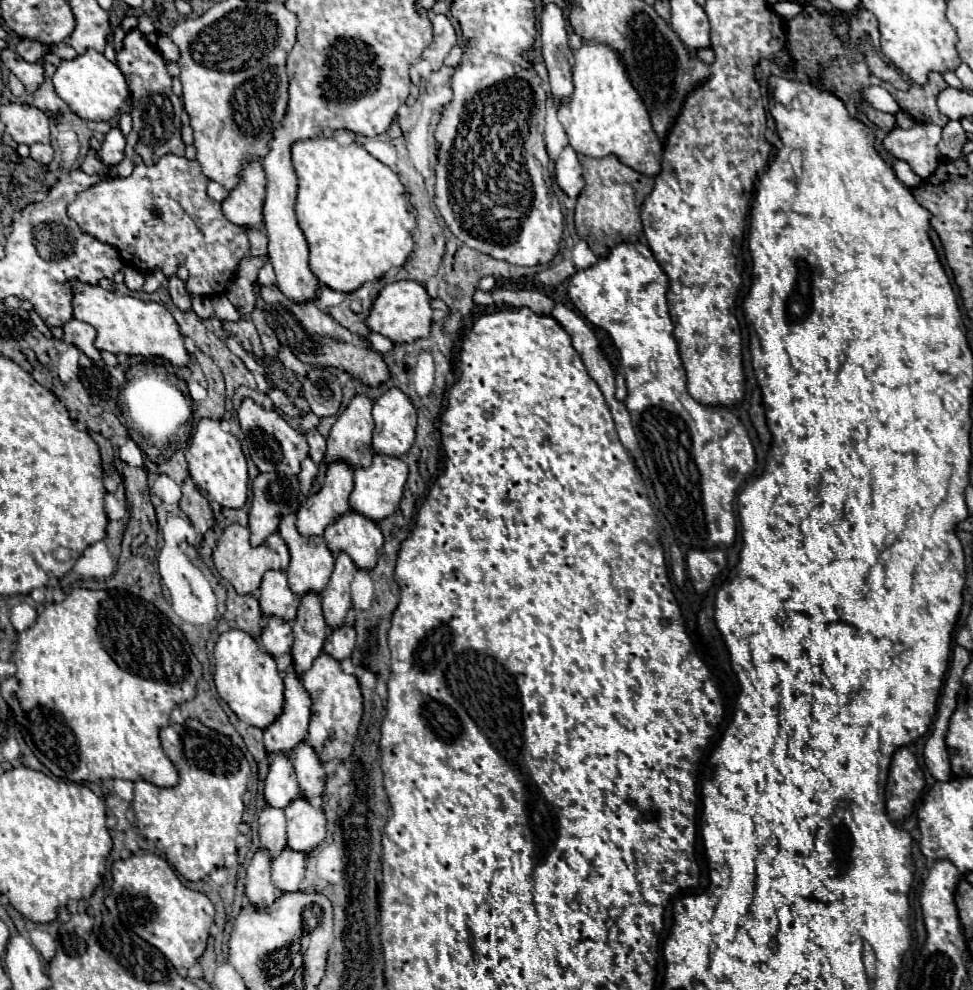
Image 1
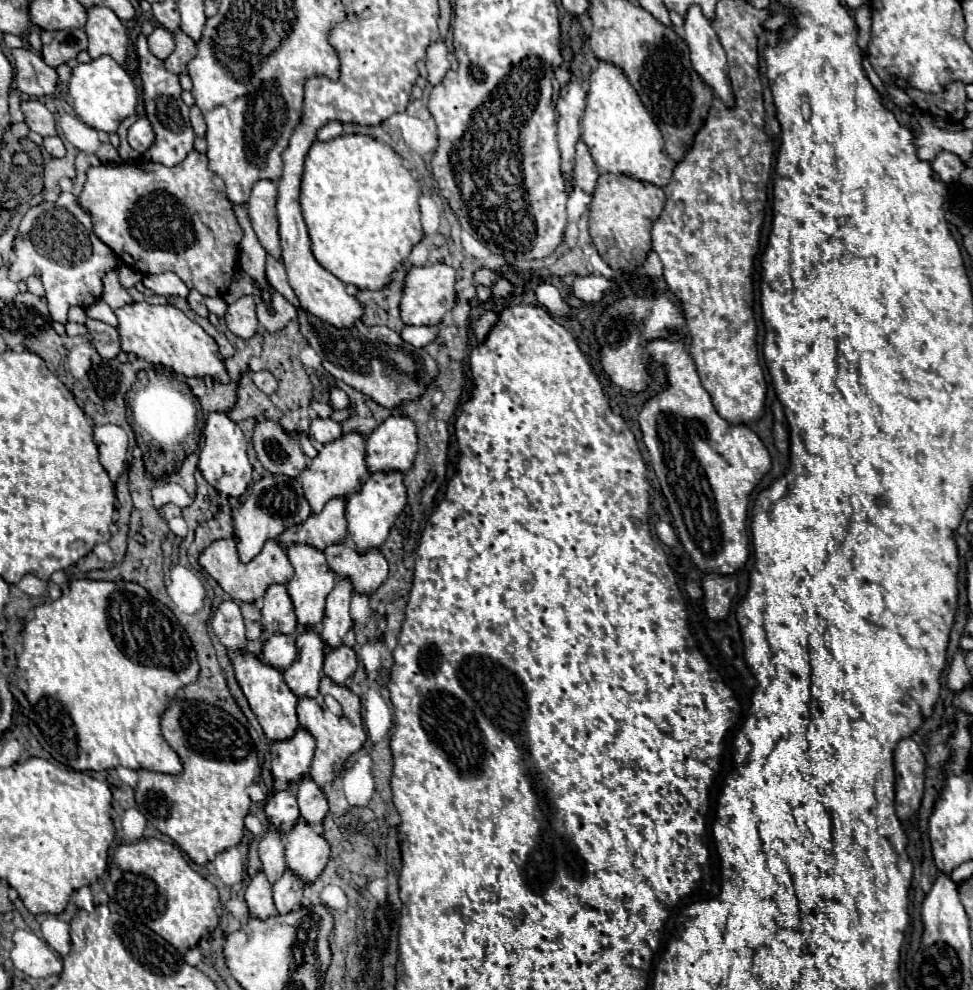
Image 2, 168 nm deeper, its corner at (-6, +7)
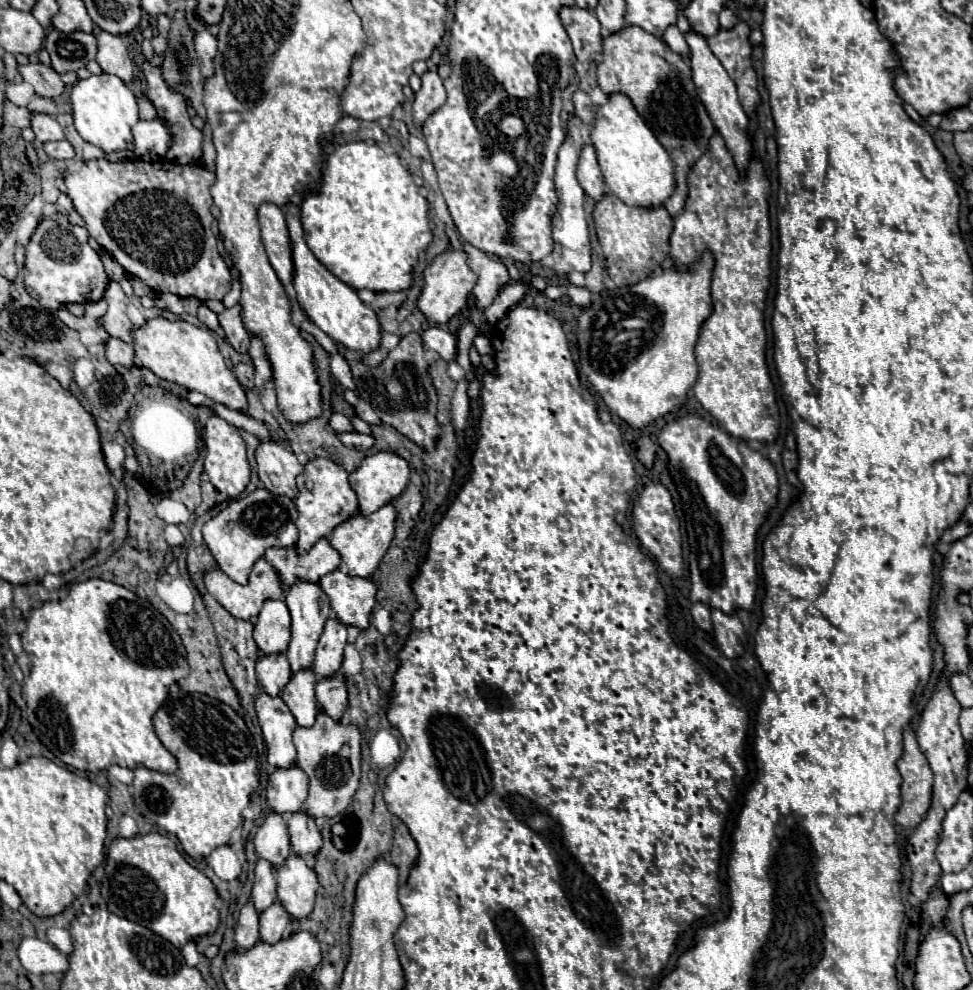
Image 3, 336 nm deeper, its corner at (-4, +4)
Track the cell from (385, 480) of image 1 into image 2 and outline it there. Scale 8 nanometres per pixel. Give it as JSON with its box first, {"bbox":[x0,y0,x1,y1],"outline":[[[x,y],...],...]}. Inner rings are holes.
{"bbox":[346,472,406,554],"outline":[[[376,472],[368,478],[368,482],[362,486],[360,492],[346,498],[346,522],[348,522],[348,534],[352,540],[352,546],[358,554],[364,554],[368,550],[380,548],[384,540],[388,538],[390,528],[394,526],[396,518],[400,516],[402,508],[406,506],[406,488],[404,488],[404,476],[400,472]]]}

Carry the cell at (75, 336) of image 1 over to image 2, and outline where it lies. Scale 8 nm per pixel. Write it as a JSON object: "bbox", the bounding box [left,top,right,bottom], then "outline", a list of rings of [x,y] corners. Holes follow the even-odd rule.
{"bbox":[86,318,122,360],"outline":[[[88,318],[86,324],[90,328],[90,340],[104,360],[112,360],[122,352],[120,336],[114,326],[108,326],[108,324],[92,320],[92,318]]]}

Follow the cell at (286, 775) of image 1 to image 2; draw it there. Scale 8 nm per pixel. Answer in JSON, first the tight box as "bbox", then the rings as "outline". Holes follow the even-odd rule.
{"bbox":[264,788,300,832],"outline":[[[280,788],[264,806],[264,812],[272,826],[280,826],[280,832],[288,832],[300,818],[294,792],[290,788]]]}

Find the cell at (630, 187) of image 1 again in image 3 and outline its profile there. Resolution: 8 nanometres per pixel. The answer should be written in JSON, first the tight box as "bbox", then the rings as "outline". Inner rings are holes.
{"bbox":[592,193,672,285],"outline":[[[606,193],[594,205],[592,217],[596,225],[596,237],[604,253],[606,271],[616,285],[634,285],[646,279],[662,263],[672,229],[672,217],[662,205],[630,207],[616,195]]]}

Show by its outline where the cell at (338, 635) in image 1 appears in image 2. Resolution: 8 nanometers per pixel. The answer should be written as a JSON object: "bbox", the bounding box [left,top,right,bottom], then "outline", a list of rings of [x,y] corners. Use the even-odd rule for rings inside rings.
{"bbox":[324,646,358,686],"outline":[[[340,646],[336,650],[328,650],[324,658],[324,676],[328,676],[334,684],[344,686],[346,680],[356,672],[358,660],[352,648]]]}

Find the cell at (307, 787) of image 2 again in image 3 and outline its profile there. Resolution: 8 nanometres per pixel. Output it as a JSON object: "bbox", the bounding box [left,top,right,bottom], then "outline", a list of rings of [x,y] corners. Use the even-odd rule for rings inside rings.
{"bbox":[288,811,322,855],"outline":[[[306,811],[290,813],[288,829],[290,829],[290,843],[292,843],[294,853],[298,853],[298,855],[318,853],[318,849],[322,847],[320,829]]]}

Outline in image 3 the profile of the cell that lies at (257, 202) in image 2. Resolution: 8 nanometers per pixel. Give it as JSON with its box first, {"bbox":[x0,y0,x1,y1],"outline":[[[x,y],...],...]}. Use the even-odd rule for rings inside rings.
{"bbox":[258,203,292,285],"outline":[[[262,203],[258,207],[258,223],[262,231],[262,243],[268,253],[268,261],[276,271],[282,285],[292,283],[292,251],[286,229],[284,213],[274,203]]]}

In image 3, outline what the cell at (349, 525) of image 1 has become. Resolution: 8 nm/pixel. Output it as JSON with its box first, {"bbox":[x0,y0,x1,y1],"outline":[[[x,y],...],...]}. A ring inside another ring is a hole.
{"bbox":[320,569,376,629],"outline":[[[334,569],[320,579],[322,589],[330,597],[334,615],[344,625],[366,629],[376,603],[376,583],[370,577],[350,577],[342,569]]]}

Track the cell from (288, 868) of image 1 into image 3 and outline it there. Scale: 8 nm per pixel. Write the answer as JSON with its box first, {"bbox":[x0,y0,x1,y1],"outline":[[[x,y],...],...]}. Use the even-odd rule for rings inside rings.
{"bbox":[259,901,302,943],"outline":[[[276,901],[266,911],[262,911],[259,921],[260,939],[264,939],[266,943],[274,943],[278,939],[289,937],[292,933],[300,931],[300,927],[302,927],[298,920],[294,920],[288,915],[288,911],[284,909],[284,905],[280,901]]]}

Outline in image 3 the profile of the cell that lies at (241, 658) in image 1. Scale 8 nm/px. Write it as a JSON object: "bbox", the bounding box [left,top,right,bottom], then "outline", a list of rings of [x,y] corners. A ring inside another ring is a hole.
{"bbox":[254,691,296,767],"outline":[[[264,691],[256,695],[254,701],[258,721],[264,733],[264,741],[268,747],[268,763],[272,767],[286,767],[296,761],[296,747],[292,743],[292,731],[296,727],[296,719],[290,713],[288,705],[282,697],[272,697]]]}

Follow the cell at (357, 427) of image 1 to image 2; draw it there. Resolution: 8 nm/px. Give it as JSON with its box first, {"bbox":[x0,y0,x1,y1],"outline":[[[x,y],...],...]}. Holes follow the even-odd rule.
{"bbox":[300,434,370,514],"outline":[[[346,434],[334,442],[328,442],[320,448],[318,456],[310,460],[306,470],[300,474],[300,482],[304,486],[304,498],[308,498],[312,514],[318,514],[324,504],[332,498],[348,498],[370,478],[370,472],[364,464],[364,438],[360,434]]]}

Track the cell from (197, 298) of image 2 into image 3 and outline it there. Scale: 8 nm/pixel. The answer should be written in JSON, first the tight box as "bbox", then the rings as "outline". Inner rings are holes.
{"bbox":[196,305,220,331],"outline":[[[202,305],[200,309],[198,309],[198,315],[196,315],[208,329],[212,329],[212,331],[216,331],[220,325],[218,325],[218,319],[216,319],[216,313],[212,313],[206,305]]]}

